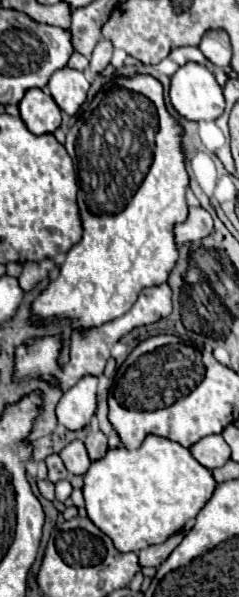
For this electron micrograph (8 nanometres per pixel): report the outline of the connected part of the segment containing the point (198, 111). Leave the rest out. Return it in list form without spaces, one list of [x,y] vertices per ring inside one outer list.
[[[187,62],[171,76],[169,100],[187,120],[215,120],[223,114],[223,90],[215,76],[195,62]]]

